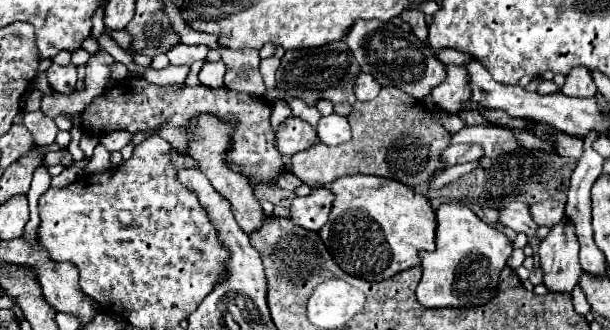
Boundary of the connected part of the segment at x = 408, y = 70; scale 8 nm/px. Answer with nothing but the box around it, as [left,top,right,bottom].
[343,20,445,98]

